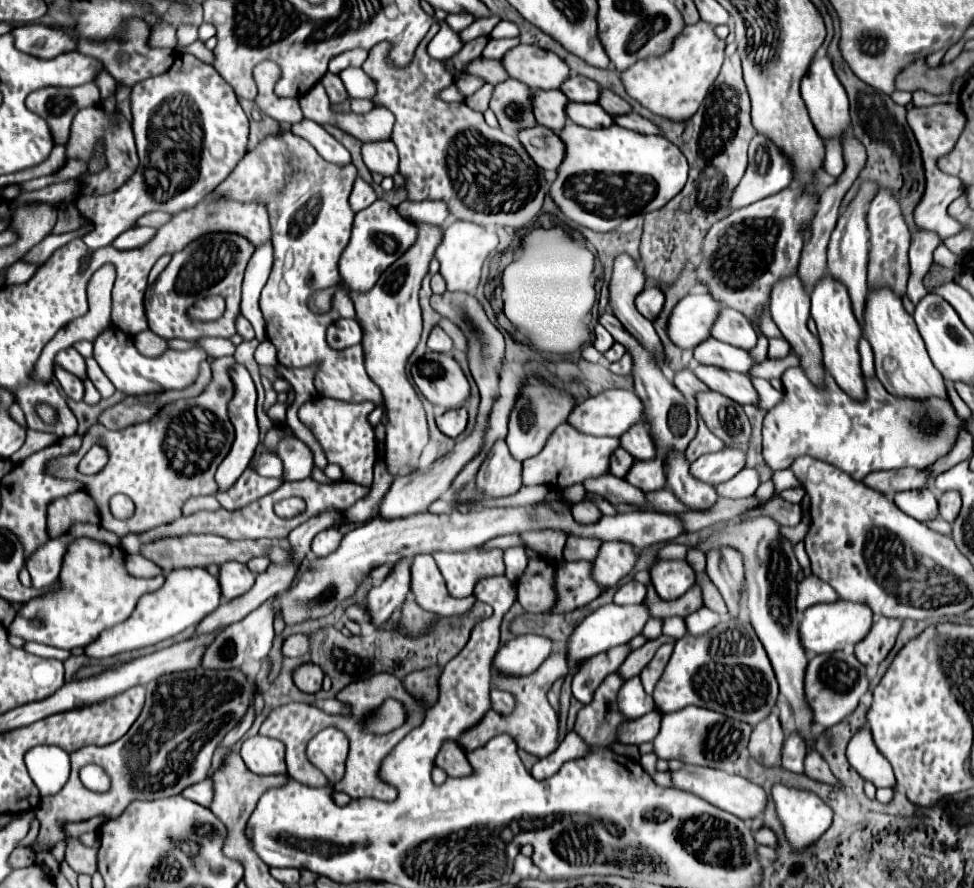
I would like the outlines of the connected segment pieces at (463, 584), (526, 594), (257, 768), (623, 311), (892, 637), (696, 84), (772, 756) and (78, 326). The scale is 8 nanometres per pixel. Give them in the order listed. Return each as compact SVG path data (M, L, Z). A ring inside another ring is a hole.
M470 549L470 551L436 551L432 553L450 595L472 595L480 577L502 575L502 549Z
M530 561L516 585L518 603L528 613L548 613L556 601L554 567L546 561Z
M259 734L258 737L250 737L242 743L240 756L248 769L258 775L267 776L286 772L285 746L276 739L260 737Z
M620 253L614 259L612 279L610 279L610 311L620 319L620 323L648 349L662 353L662 343L648 319L644 319L636 305L634 297L646 287L646 275L642 267L626 253Z
M882 617L878 623L872 625L868 635L856 645L858 661L862 661L862 665L866 667L878 667L894 647L898 631L900 621Z
M698 21L684 27L684 31L676 37L672 49L666 55L638 61L638 65L632 65L624 73L620 73L620 77L628 95L640 101L644 107L658 115L682 121L698 111L710 85L718 77L724 61L724 47L726 43L716 37L714 27L706 21Z
M772 711L766 719L762 719L752 735L750 735L750 755L762 763L762 765L778 765L780 761L780 751L782 751L782 741L784 741L784 733L778 721L778 715Z
M102 265L94 275L92 279L88 281L88 303L90 303L90 311L72 321L70 325L66 325L62 331L58 331L58 335L42 349L42 355L36 363L36 369L34 369L34 377L38 381L48 381L52 377L52 363L54 363L54 357L58 351L66 349L66 347L72 347L76 341L82 341L82 339L88 339L88 341L94 341L98 337L98 333L106 331L112 323L110 323L110 291L112 291L112 285L114 285L114 279L116 279L116 269L112 265Z

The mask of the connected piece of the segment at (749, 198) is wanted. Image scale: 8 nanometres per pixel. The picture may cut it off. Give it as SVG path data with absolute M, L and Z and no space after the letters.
M756 133L752 143L750 143L750 151L748 151L748 169L746 175L742 177L740 185L736 187L732 199L730 199L730 209L740 209L746 207L750 203L756 203L764 197L770 197L786 187L790 187L796 181L796 169L792 165L792 161L788 157L784 157L782 149L778 149L778 145L774 145L774 141L770 141L764 133Z

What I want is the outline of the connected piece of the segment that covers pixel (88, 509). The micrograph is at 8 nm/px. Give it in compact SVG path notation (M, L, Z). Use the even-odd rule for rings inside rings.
M84 490L60 497L48 505L48 535L60 535L70 529L72 521L88 521L99 524L100 512Z

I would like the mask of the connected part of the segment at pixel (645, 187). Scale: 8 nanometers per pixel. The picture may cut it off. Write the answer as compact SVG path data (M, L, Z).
M572 121L558 133L566 143L566 159L550 195L562 213L580 227L610 231L612 219L628 219L642 211L662 209L686 185L688 161L682 151L664 137L640 135L624 127L586 129Z

